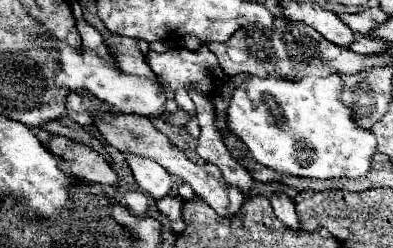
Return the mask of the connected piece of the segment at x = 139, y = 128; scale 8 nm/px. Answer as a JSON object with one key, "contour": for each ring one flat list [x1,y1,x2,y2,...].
{"contour":[[98,112,96,116,96,126,98,126,98,132,104,136,104,140,108,144,112,144,114,148,118,148,120,152,132,152,136,156,142,156,142,158,152,158,156,160,160,166,164,166,172,176,184,180,184,184,192,186,194,194,198,198,202,198,204,202,208,202,220,216,224,218,230,218,234,216,242,202,244,202,244,196,240,190,234,190,234,186,226,184,222,180,222,174,220,170,214,166,214,164,200,164,200,162,192,162,190,158,186,158,186,154,176,148,164,134,160,134,152,122,144,116,138,116,138,114,118,114,118,116,110,116,110,114,104,114,104,112]]}

